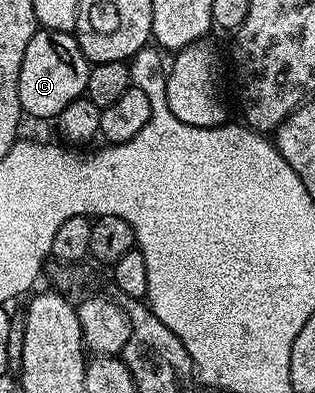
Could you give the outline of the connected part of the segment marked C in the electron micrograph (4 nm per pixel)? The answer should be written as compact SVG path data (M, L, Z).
M37 28L26 47L26 55L22 55L22 71L18 71L18 99L20 100L21 110L27 116L29 113L32 117L55 119L62 110L70 107L70 103L74 103L74 99L85 96L89 92L89 68L88 57L82 51L82 47L78 47L76 38L72 33L63 33L57 29Z

